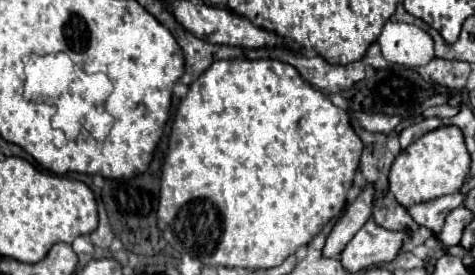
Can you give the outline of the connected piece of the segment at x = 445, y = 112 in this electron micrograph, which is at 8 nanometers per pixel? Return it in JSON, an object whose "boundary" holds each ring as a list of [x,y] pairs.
{"boundary":[[[437,105],[437,107],[429,107],[423,111],[423,117],[441,117],[441,119],[449,119],[459,111],[459,107],[451,107],[451,105]]]}

